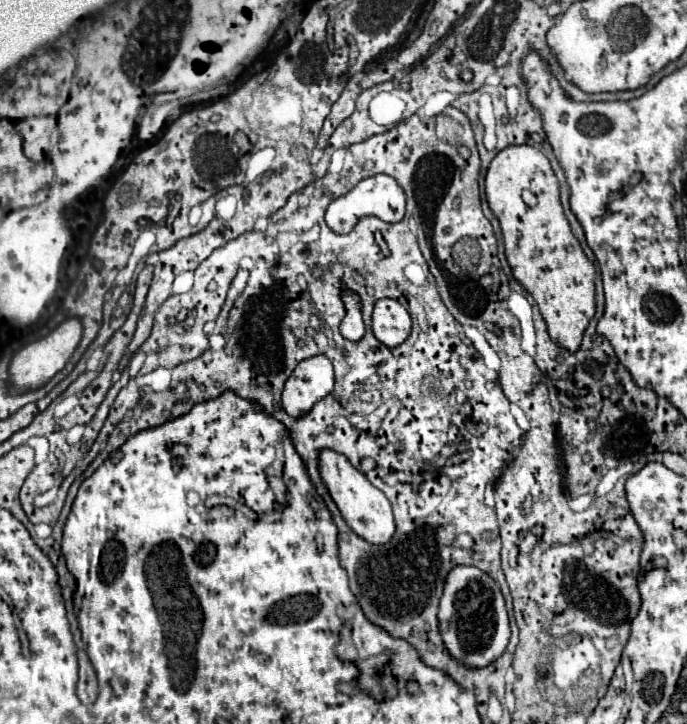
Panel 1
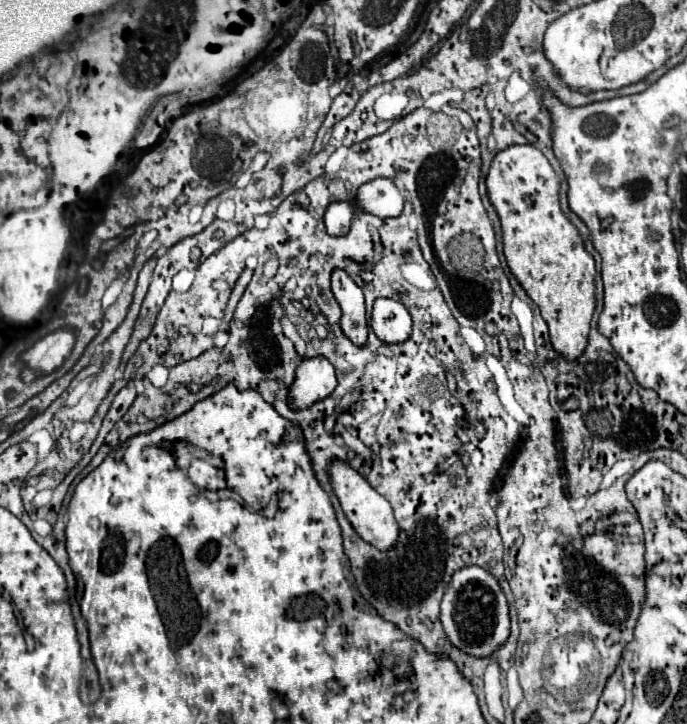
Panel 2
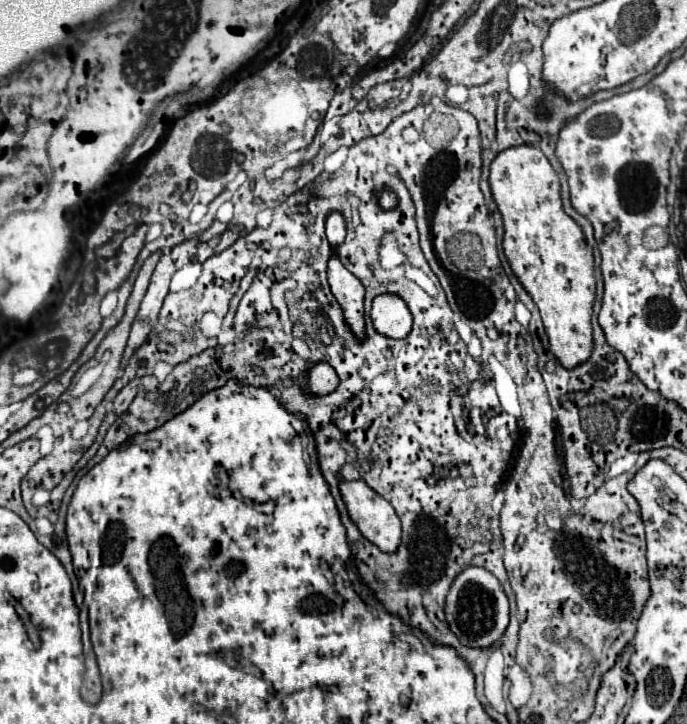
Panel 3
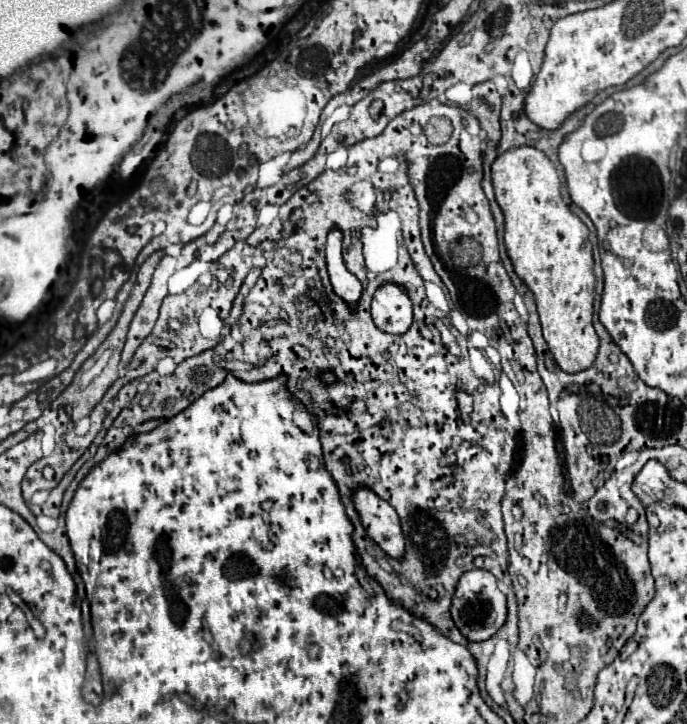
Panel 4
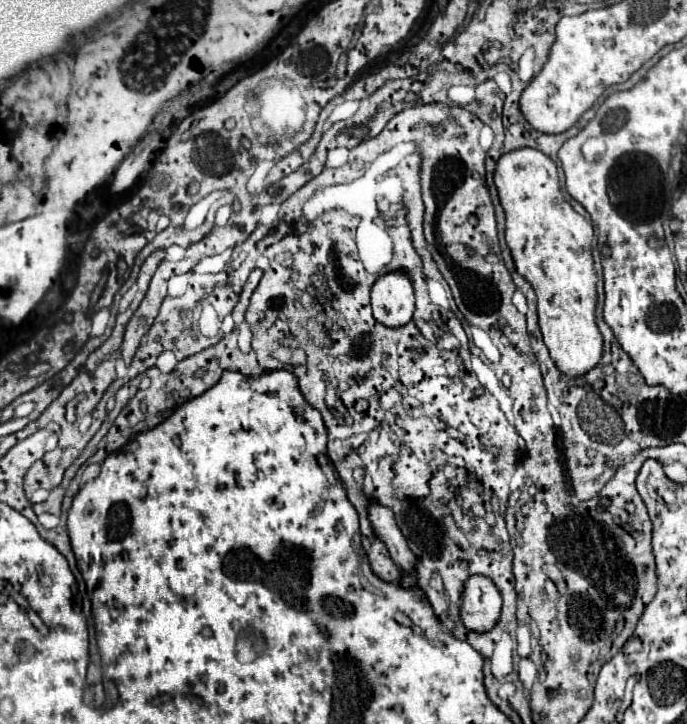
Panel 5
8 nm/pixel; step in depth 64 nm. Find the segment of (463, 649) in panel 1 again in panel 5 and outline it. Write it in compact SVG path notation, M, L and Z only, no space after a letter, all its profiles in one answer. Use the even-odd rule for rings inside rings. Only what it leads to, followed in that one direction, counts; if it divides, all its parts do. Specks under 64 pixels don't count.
M472 576L464 584L462 622L468 630L486 632L498 622L502 596L494 582L486 576Z

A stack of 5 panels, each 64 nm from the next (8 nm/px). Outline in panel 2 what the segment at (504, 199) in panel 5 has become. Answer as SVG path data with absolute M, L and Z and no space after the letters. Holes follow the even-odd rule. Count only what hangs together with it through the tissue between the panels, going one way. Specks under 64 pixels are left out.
M508 146L494 156L486 186L502 222L506 262L526 294L538 304L550 330L552 348L568 360L580 358L588 346L590 318L594 314L596 268L580 232L560 210L556 172L536 146Z

